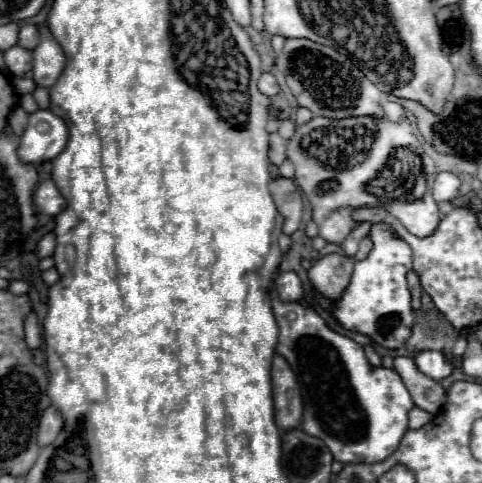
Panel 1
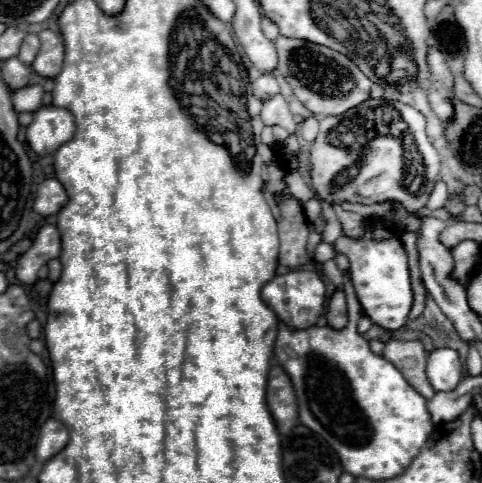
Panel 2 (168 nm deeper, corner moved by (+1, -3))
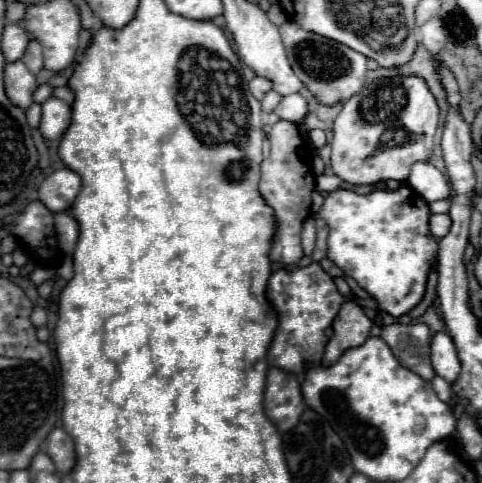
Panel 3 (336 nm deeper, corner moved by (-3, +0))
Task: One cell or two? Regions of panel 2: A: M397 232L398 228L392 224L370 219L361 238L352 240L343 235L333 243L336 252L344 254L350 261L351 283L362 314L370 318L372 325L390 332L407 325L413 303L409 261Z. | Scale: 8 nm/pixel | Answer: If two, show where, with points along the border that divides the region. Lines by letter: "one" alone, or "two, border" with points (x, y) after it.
A: one

